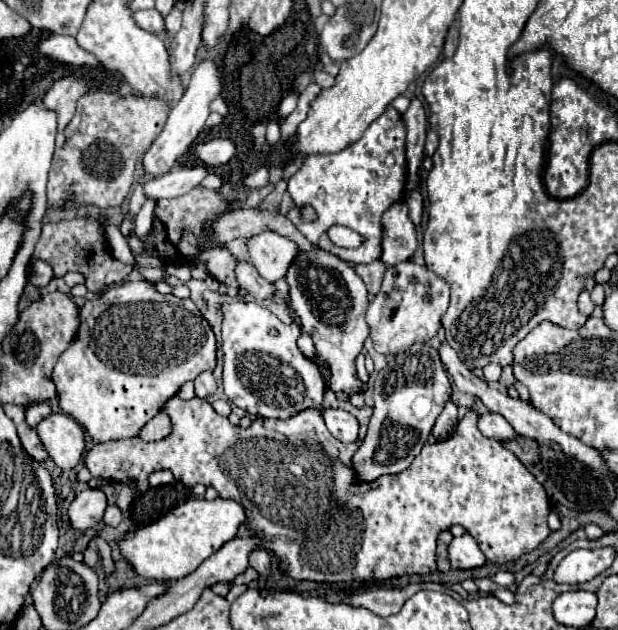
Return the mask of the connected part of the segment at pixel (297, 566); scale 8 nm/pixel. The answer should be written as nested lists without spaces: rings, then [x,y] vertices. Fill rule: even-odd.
[[[326,391],[324,395],[324,407],[336,407],[336,409],[344,409],[348,413],[352,413],[358,423],[360,423],[360,437],[346,445],[346,443],[340,443],[338,439],[334,439],[330,435],[330,431],[326,429],[324,421],[320,419],[320,413],[318,411],[302,411],[300,415],[296,415],[296,419],[262,419],[262,435],[260,437],[250,437],[250,439],[244,439],[242,437],[242,429],[240,427],[234,427],[228,417],[222,417],[218,415],[212,405],[206,401],[206,399],[190,399],[190,401],[184,401],[180,397],[172,397],[168,399],[168,403],[164,405],[164,411],[170,415],[172,419],[172,433],[170,437],[162,439],[162,441],[156,441],[156,443],[148,443],[148,441],[142,441],[140,437],[136,439],[122,439],[122,441],[112,441],[112,443],[98,443],[98,445],[92,445],[92,449],[84,455],[84,463],[86,467],[90,469],[92,477],[94,479],[104,479],[104,481],[112,481],[112,483],[122,483],[122,485],[130,485],[136,493],[144,493],[148,491],[148,477],[150,473],[154,471],[172,471],[174,479],[184,483],[186,487],[194,487],[196,483],[204,483],[206,487],[214,487],[222,499],[234,499],[238,501],[244,511],[246,511],[246,525],[252,527],[256,531],[256,535],[260,535],[264,539],[264,547],[268,549],[268,553],[272,553],[278,563],[280,563],[280,569],[284,569],[288,575],[292,575],[294,579],[310,579],[310,581],[328,581],[328,583],[338,583],[338,581],[346,581],[346,583],[352,583],[352,581],[370,581],[370,579],[392,579],[392,577],[402,577],[402,575],[424,575],[424,573],[434,573],[436,571],[436,539],[438,539],[438,533],[452,527],[452,525],[462,525],[466,527],[466,531],[476,539],[476,543],[480,545],[484,557],[492,563],[508,563],[508,561],[514,561],[518,559],[520,555],[536,549],[548,535],[550,535],[550,529],[548,529],[548,513],[550,513],[550,499],[544,491],[544,487],[540,487],[540,483],[536,483],[536,477],[516,459],[516,455],[512,455],[508,449],[502,447],[502,443],[494,441],[494,439],[488,439],[484,437],[478,427],[476,427],[476,421],[478,421],[478,415],[474,411],[468,411],[466,417],[456,425],[454,433],[444,439],[444,441],[438,441],[434,445],[424,445],[424,449],[420,451],[420,455],[412,461],[412,465],[402,471],[400,475],[388,475],[384,479],[378,479],[376,483],[364,483],[364,487],[352,487],[352,467],[350,467],[350,459],[356,451],[356,447],[360,447],[362,439],[364,439],[364,429],[366,429],[366,423],[372,415],[372,409],[370,407],[364,407],[364,409],[356,409],[352,407],[348,401],[340,401],[332,391]],[[338,509],[340,515],[332,515],[332,511]]]

